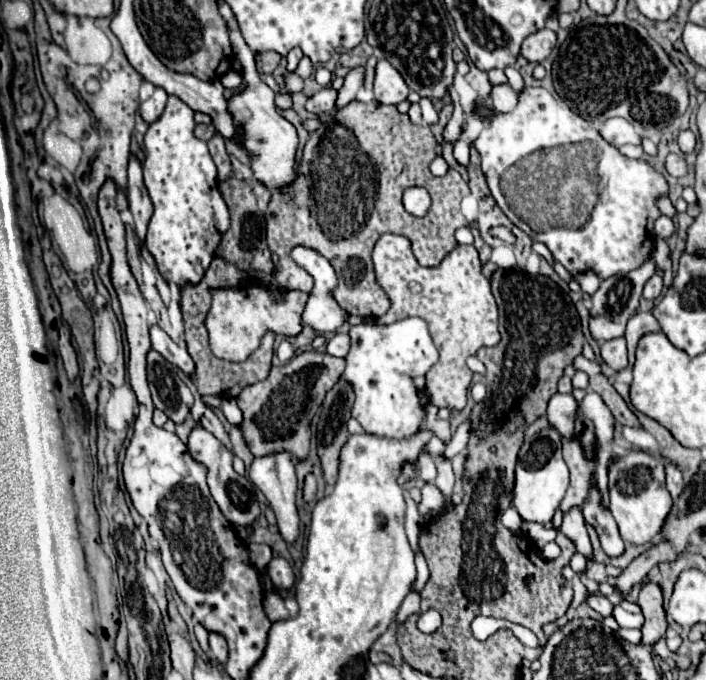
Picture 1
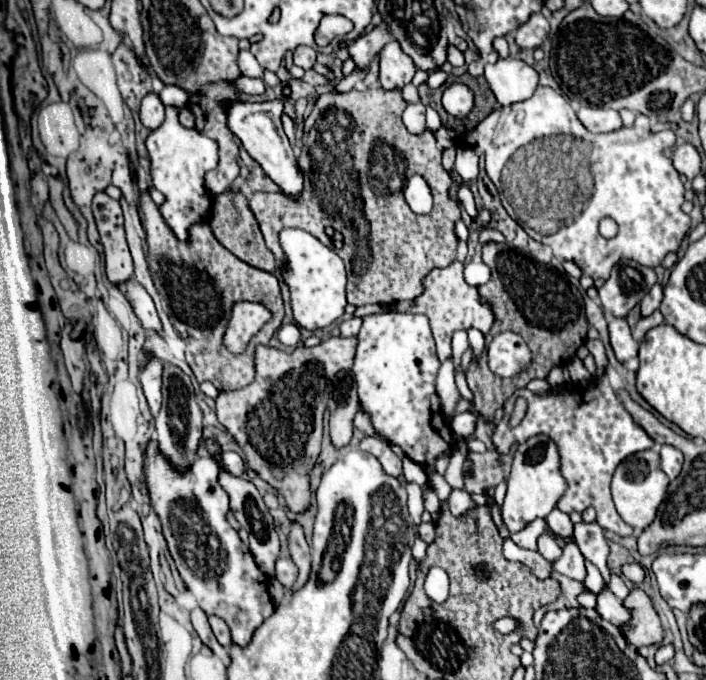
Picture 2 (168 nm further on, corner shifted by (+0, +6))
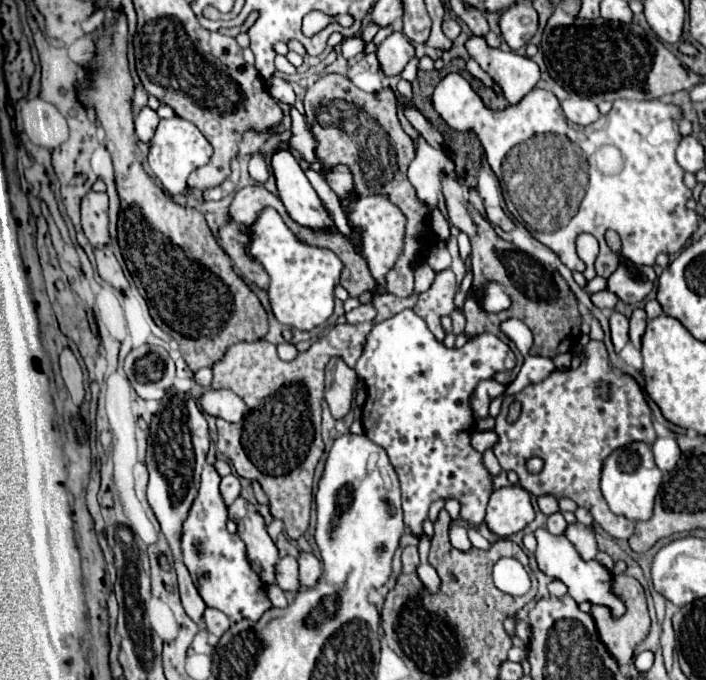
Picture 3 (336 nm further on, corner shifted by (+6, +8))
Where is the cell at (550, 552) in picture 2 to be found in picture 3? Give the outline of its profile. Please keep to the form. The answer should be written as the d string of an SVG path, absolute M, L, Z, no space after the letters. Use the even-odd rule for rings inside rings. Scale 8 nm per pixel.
M536 529L534 537L538 541L538 547L536 547L536 553L534 553L536 561L538 561L538 567L546 575L550 575L554 579L560 579L568 587L568 595L576 603L590 601L590 603L596 603L596 605L606 605L606 607L610 607L614 617L620 617L624 613L624 603L618 597L614 597L614 593L610 589L612 575L608 573L608 569L604 569L598 561L582 561L578 557L576 549L572 547L572 543L566 537L556 537L556 535L548 533L546 529Z

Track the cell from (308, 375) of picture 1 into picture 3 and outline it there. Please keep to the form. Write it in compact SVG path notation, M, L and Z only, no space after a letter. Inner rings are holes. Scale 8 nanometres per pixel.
M428 263L416 267L414 293L406 299L380 293L374 301L378 317L372 323L360 325L336 325L322 339L318 339L308 351L300 353L294 361L282 361L276 353L276 345L260 341L242 341L228 349L226 357L216 363L212 389L232 389L246 403L246 413L240 423L228 423L216 419L218 425L218 449L234 465L236 473L248 481L258 481L270 499L270 513L284 523L286 533L298 539L308 529L310 501L312 501L312 477L318 459L324 453L320 437L322 421L322 397L324 397L324 369L332 357L344 359L348 367L354 367L362 355L366 335L374 323L380 323L404 309L414 309L416 299L434 281L434 269Z

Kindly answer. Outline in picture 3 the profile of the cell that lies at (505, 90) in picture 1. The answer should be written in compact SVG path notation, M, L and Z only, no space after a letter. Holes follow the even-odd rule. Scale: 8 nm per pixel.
M472 37L466 43L466 49L470 57L474 57L490 75L510 105L518 103L530 89L536 87L540 79L540 69L530 57L522 57L514 51L504 53L500 49L490 49L480 37Z

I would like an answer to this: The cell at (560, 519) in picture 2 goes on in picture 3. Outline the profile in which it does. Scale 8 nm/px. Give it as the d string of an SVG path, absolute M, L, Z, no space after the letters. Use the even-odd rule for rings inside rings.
M538 497L538 507L544 515L552 515L552 513L558 513L558 501L554 497Z

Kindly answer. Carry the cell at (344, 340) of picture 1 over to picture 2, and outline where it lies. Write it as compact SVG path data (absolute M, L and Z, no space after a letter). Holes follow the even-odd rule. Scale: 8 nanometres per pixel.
M352 317L352 319L348 319L348 321L342 321L342 323L340 323L342 337L354 337L354 335L358 335L360 325L362 325L362 319L358 319L358 317Z

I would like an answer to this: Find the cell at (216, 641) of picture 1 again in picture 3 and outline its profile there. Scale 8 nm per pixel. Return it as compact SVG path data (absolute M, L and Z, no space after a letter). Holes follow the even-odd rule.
M206 609L204 611L204 621L206 621L208 633L212 633L216 637L222 637L230 629L228 617L222 611L218 611L218 609Z

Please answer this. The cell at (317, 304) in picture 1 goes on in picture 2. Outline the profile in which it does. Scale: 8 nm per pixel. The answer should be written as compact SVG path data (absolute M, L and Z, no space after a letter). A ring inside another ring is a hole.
M282 229L280 245L286 257L286 263L280 265L280 271L290 291L290 305L296 325L308 331L332 325L338 317L342 317L346 307L344 261L330 247L322 245L314 235L302 229Z

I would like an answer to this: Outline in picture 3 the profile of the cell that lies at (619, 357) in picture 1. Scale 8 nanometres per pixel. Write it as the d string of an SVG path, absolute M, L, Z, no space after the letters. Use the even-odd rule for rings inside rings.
M612 313L610 317L610 331L612 331L612 343L616 353L628 343L628 319L622 313Z

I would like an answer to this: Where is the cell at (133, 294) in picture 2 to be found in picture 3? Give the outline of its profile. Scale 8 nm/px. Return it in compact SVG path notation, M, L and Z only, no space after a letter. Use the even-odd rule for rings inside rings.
M102 249L102 251L94 251L96 253L96 263L98 263L98 273L104 281L108 281L112 287L116 287L118 291L126 293L130 289L128 279L122 273L120 263L116 261L114 253L110 249Z

